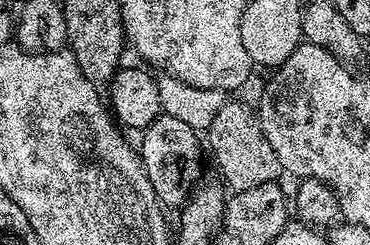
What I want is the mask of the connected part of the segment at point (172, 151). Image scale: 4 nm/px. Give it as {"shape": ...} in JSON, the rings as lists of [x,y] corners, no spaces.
{"shape":[[[163,114],[146,127],[141,136],[140,159],[143,170],[148,174],[148,182],[152,182],[152,190],[156,190],[156,198],[163,209],[177,209],[186,203],[200,180],[198,175],[202,172],[204,148],[198,145],[199,133],[188,126],[188,122]]]}

